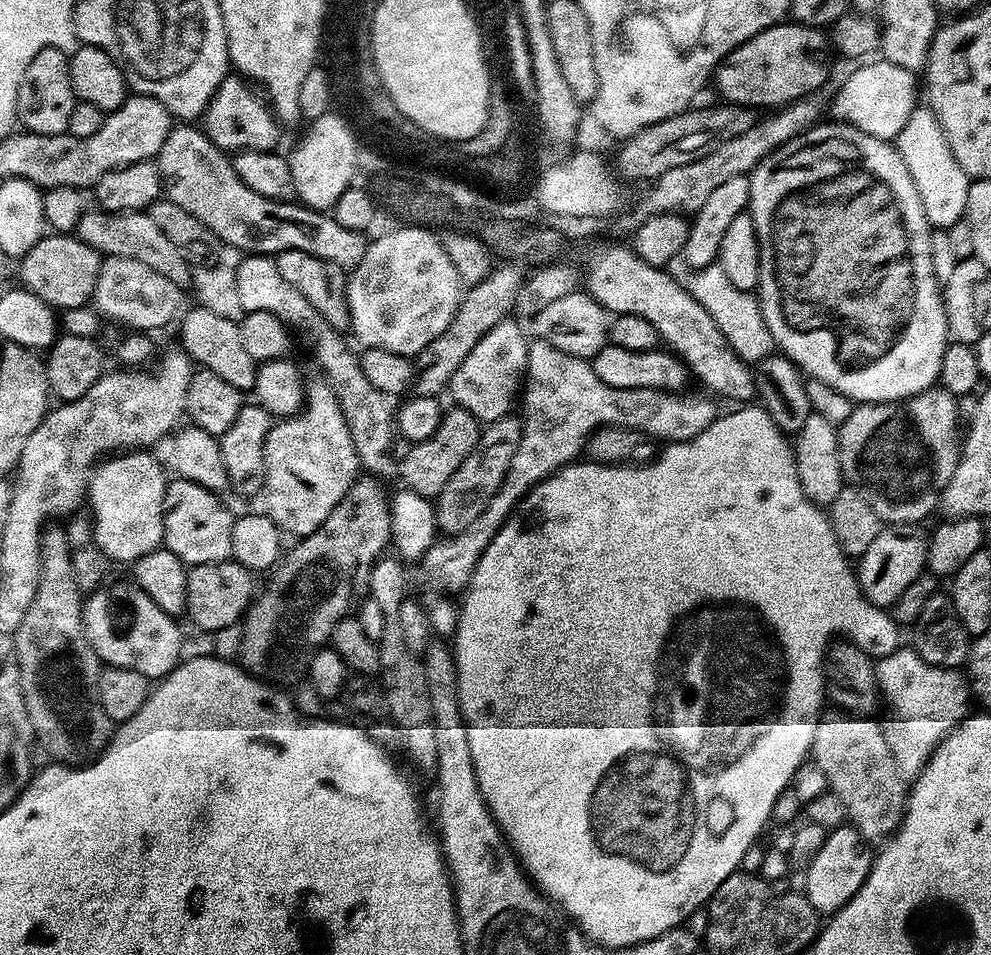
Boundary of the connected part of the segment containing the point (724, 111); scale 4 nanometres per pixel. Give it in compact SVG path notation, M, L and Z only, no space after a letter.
M716 102L713 108L689 107L676 116L646 126L641 132L627 137L621 143L624 145L616 152L615 171L624 180L654 182L666 174L666 170L674 166L686 166L686 162L694 162L698 158L706 158L706 154L710 154L710 150L718 150L722 142L730 142L730 138L738 138L738 134L746 134L746 130L750 130L757 119L757 113L753 109L744 108L740 104Z

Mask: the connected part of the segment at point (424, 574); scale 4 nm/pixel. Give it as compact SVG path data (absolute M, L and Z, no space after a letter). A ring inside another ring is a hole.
M539 338L533 339L528 346L528 371L522 381L522 404L524 400L524 416L522 415L522 438L518 442L518 450L514 458L510 458L510 470L506 470L502 486L494 498L490 498L490 506L478 514L478 518L466 530L456 535L437 539L430 550L418 562L421 576L420 580L428 588L433 588L436 594L452 594L448 592L463 593L468 587L470 578L478 566L478 558L490 546L494 534L498 534L500 527L508 521L509 516L515 512L521 500L528 495L528 491L536 484L540 484L547 476L553 476L560 468L573 463L576 456L588 447L588 435L599 428L637 428L648 436L660 442L677 444L693 440L702 430L706 430L716 421L718 409L717 401L711 395L688 396L678 392L663 392L657 388L619 388L606 386L598 374L594 374L591 363L577 356L566 354L550 342Z

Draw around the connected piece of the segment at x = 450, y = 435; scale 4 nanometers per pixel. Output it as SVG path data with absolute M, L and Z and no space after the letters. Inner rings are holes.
M459 406L449 407L444 413L442 422L438 422L438 430L434 430L430 438L411 445L407 449L409 452L398 460L398 476L400 472L400 480L404 483L401 485L407 491L419 496L429 498L440 496L446 482L454 478L458 466L462 466L462 462L466 462L466 458L470 458L472 451L481 443L482 421L474 418L470 410Z

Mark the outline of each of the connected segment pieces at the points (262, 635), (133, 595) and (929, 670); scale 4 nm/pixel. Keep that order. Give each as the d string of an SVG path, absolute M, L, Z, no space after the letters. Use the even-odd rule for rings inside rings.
M358 478L350 486L350 490L342 498L342 502L338 502L338 506L334 506L334 510L330 510L330 518L326 518L326 522L322 522L322 526L318 526L316 532L311 532L309 536L297 539L292 549L283 553L282 559L277 563L274 571L271 573L272 581L264 588L264 593L257 595L253 599L252 604L242 621L242 629L244 628L244 637L240 640L240 657L239 663L247 668L249 672L263 678L265 681L271 682L276 686L288 686L284 684L296 684L300 679L304 680L309 675L311 660L317 651L323 649L325 645L332 639L332 631L334 626L338 626L338 622L349 615L368 596L368 579L370 578L370 570L381 556L385 555L386 549L389 547L392 539L392 505L390 503L389 493L384 493L384 488L379 479L376 478Z
M105 583L84 600L84 633L105 665L133 668L156 682L181 663L184 640L173 617L163 612L135 583Z
M901 646L888 656L879 657L875 665L876 684L892 715L882 724L886 746L894 754L898 774L911 782L926 766L932 749L970 715L968 707L974 704L970 681L961 669L930 666L911 646Z

